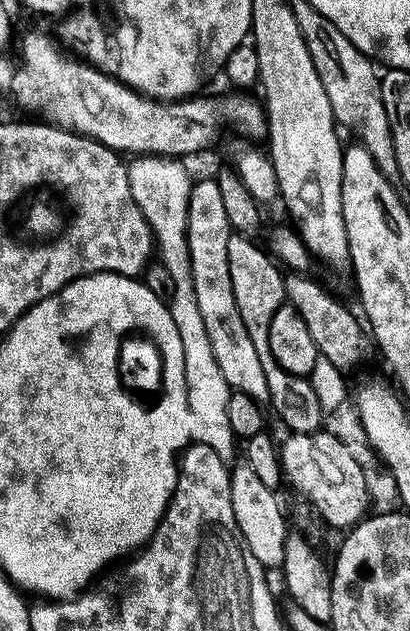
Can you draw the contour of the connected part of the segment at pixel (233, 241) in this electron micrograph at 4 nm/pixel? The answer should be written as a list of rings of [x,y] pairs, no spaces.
[[[237,232],[228,241],[226,256],[230,256],[230,280],[234,288],[234,300],[238,304],[242,324],[246,324],[246,332],[250,332],[250,340],[254,340],[254,348],[258,348],[258,360],[262,360],[262,372],[266,372],[268,381],[270,403],[284,417],[289,431],[311,433],[321,425],[322,417],[320,401],[311,381],[304,376],[287,374],[278,364],[278,360],[274,360],[274,352],[270,352],[270,320],[274,320],[274,312],[278,312],[278,308],[286,302],[285,275],[280,274],[281,267],[274,261],[273,255],[264,246],[255,246],[254,243],[256,242],[251,237],[244,237]]]

